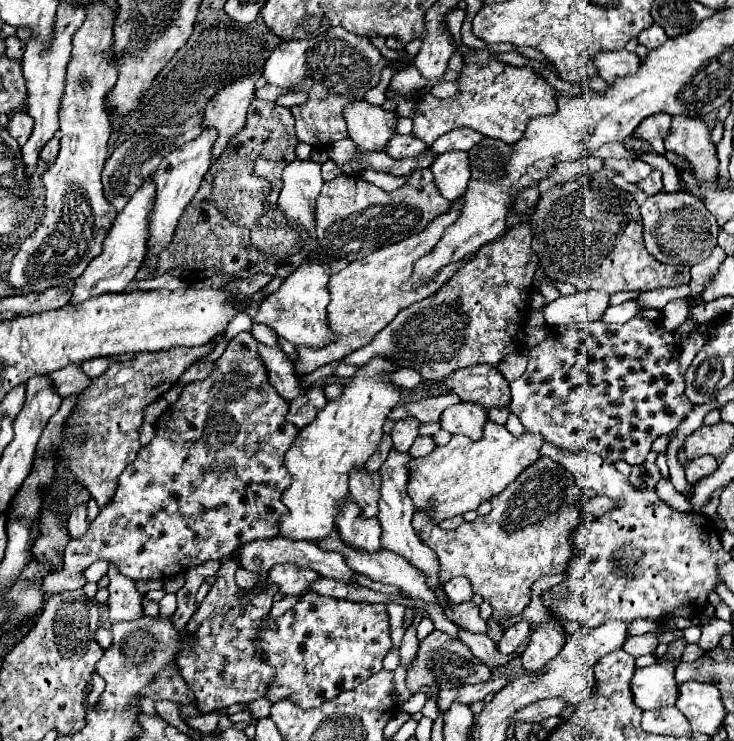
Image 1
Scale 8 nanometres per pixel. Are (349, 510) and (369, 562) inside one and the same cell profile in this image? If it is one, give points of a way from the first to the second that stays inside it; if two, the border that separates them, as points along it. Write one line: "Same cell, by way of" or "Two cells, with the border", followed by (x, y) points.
Two cells, with the border (336, 530), (339, 530), (340, 538), (343, 539), (343, 541), (347, 543), (347, 545), (354, 547), (354, 550), (368, 551), (369, 553), (382, 550)

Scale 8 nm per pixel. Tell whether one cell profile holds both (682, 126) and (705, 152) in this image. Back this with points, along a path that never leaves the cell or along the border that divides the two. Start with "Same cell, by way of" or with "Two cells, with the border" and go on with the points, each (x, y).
Same cell, by way of (698, 131)

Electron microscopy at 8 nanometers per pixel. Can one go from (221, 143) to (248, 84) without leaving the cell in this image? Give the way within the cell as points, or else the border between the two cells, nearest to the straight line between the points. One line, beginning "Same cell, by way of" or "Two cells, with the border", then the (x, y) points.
Same cell, by way of (224, 127)

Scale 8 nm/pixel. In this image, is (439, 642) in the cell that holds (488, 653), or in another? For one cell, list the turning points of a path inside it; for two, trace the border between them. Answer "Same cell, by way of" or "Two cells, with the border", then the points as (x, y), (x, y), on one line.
Two cells, with the border (460, 640), (467, 647), (469, 647), (469, 649), (473, 652), (473, 655), (476, 655), (487, 666)

